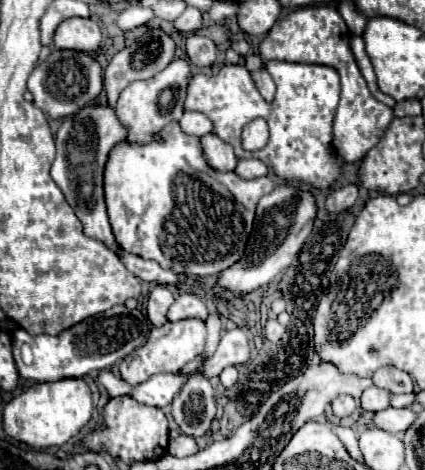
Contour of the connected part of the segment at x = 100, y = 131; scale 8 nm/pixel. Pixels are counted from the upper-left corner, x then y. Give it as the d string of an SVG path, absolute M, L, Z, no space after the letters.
M87 104L73 116L67 116L55 136L55 146L57 146L57 156L51 166L51 176L61 188L67 204L75 210L75 216L83 224L83 232L89 238L95 238L103 242L109 250L119 252L119 246L115 242L107 210L105 210L105 200L103 200L103 166L107 162L109 150L123 142L129 132L125 132L125 126L117 120L115 108L109 104Z

